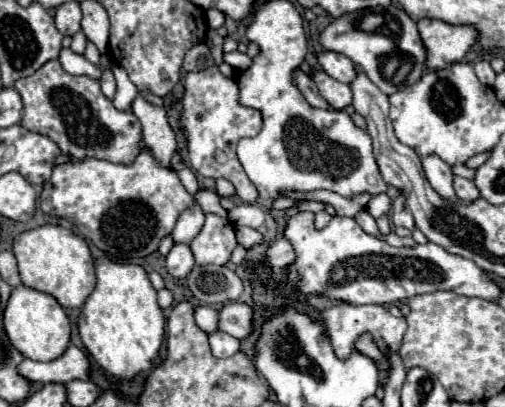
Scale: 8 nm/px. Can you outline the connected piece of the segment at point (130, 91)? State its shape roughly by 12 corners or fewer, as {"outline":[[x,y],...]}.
{"outline":[[112,62],[118,92],[112,104],[118,110],[130,110],[138,96],[126,70]]}

